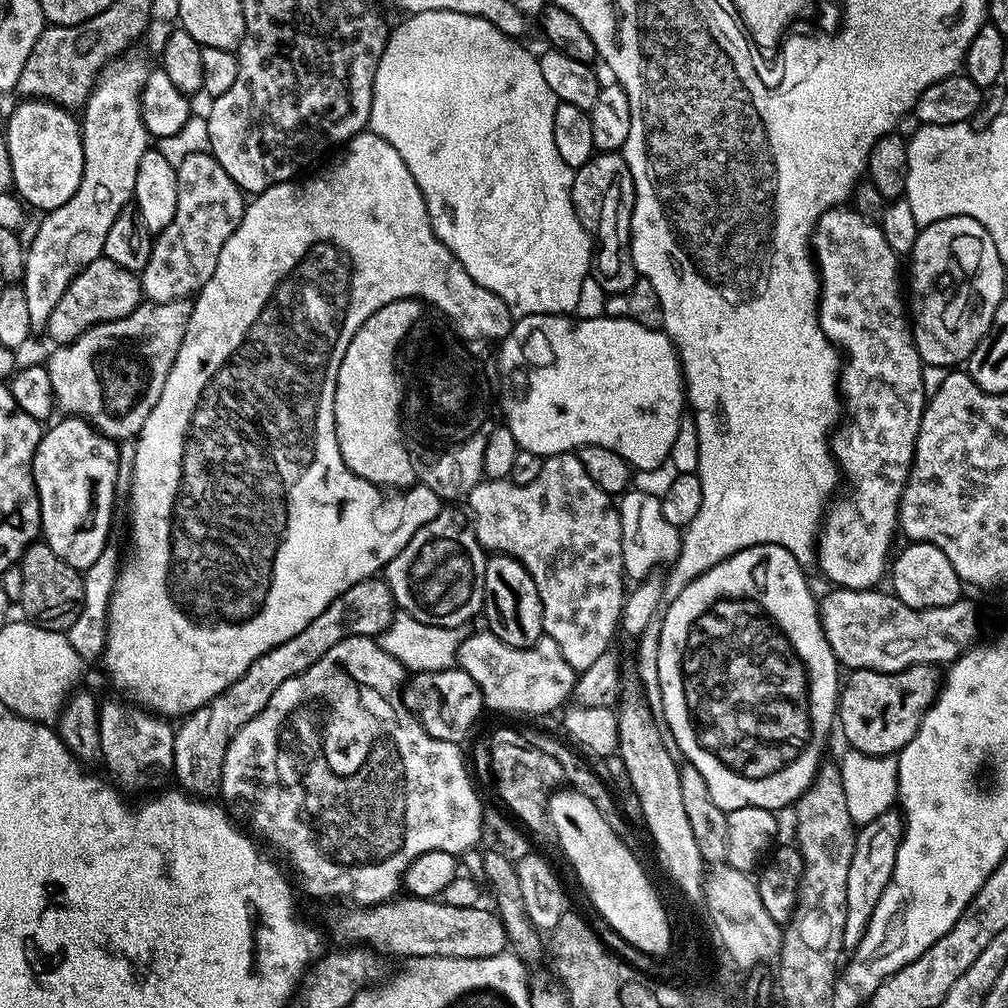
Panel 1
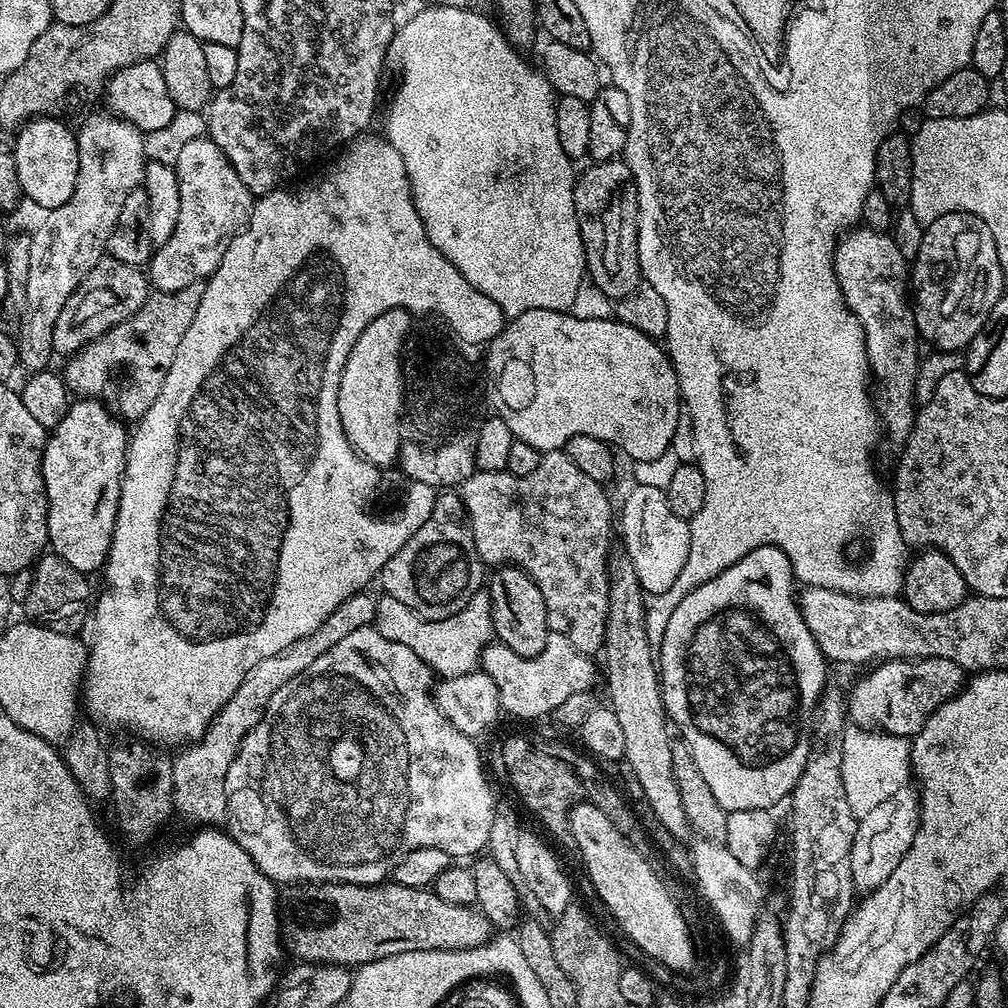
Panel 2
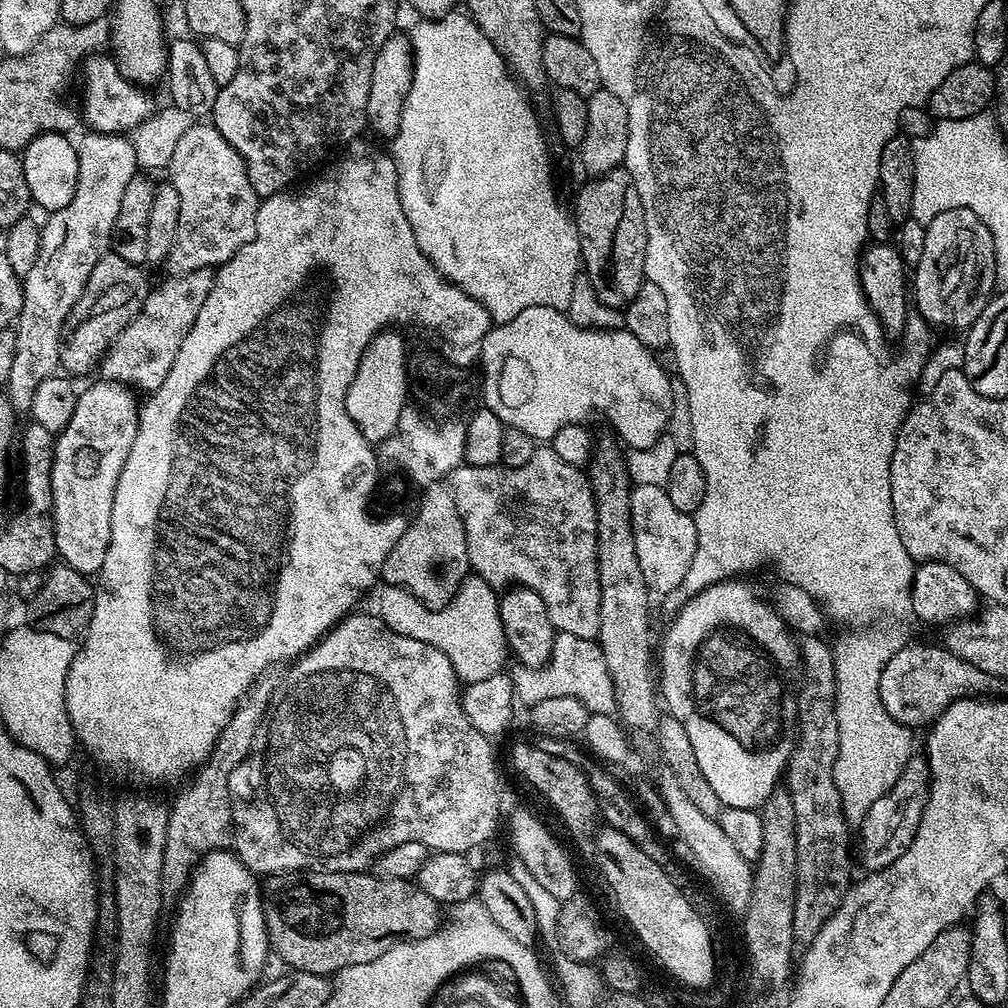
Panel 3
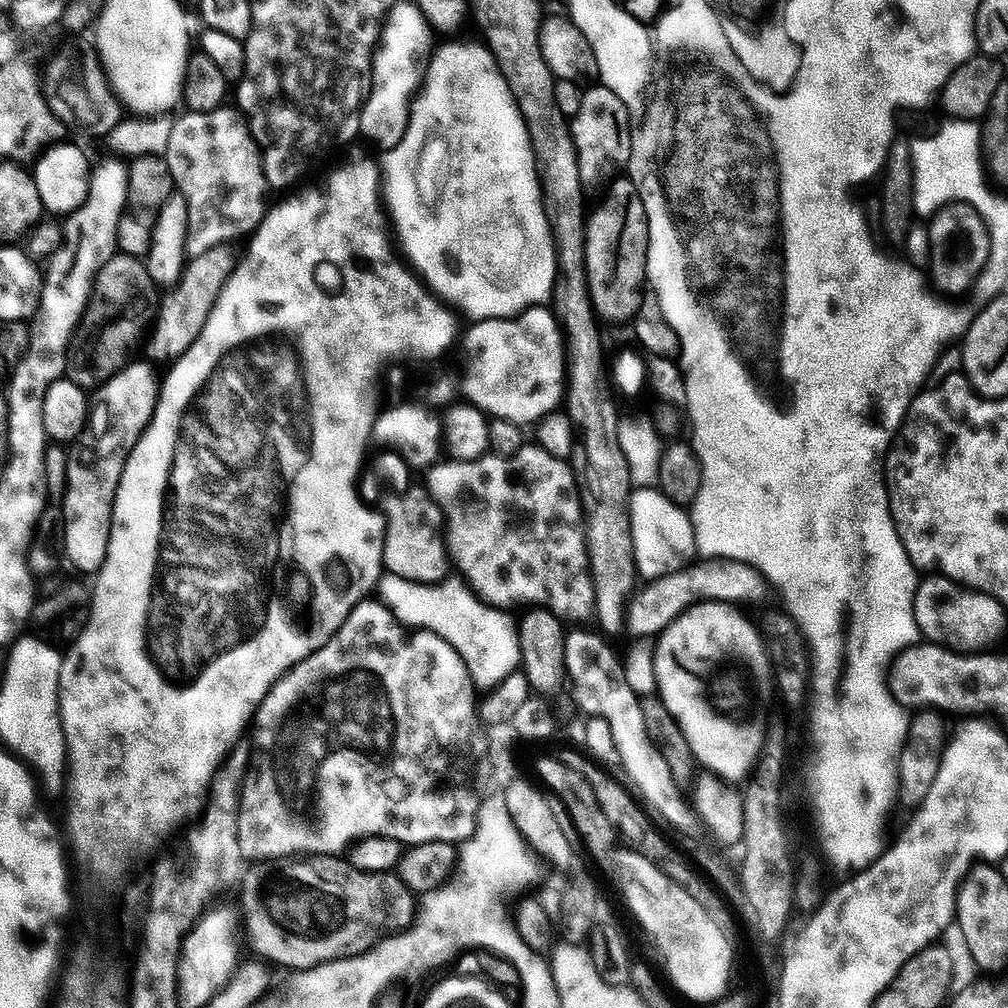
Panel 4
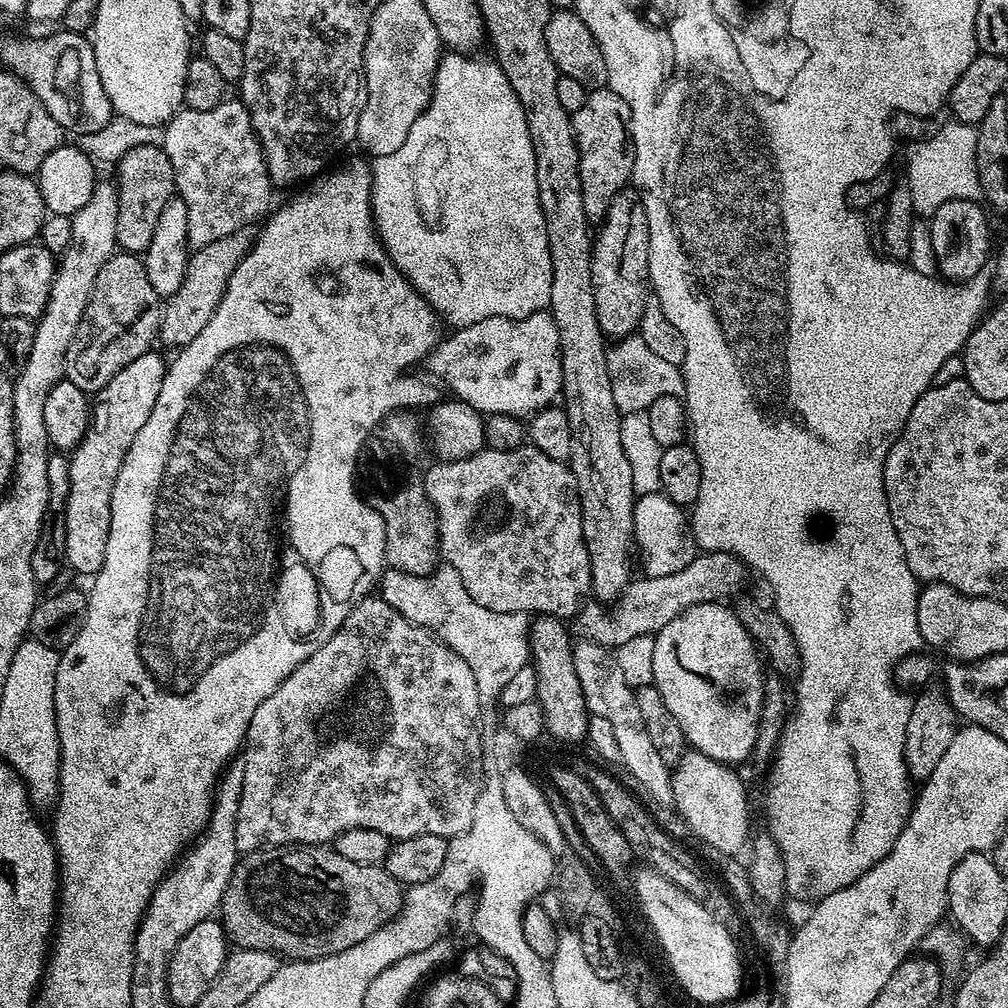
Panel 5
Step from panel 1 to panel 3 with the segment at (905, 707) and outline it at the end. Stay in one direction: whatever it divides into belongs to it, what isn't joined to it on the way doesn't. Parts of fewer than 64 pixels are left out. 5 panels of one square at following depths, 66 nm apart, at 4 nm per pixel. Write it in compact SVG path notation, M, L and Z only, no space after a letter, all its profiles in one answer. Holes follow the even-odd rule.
M909 642L882 670L880 697L886 714L913 730L931 725L954 702L987 697L991 693L988 691L998 684L997 677L978 670L978 666L970 666L970 662L958 658L949 648L936 644Z

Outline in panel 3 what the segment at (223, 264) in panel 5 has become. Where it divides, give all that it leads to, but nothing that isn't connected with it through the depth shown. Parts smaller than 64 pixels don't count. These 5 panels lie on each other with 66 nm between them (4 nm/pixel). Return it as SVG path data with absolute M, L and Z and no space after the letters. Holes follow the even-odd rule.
M202 268L181 276L169 275L167 279L149 291L146 302L139 305L132 321L104 353L98 365L103 379L129 385L144 394L156 392L166 382L166 374L170 374L170 366L174 366L174 358L178 358L178 350L182 350L182 342L198 318L198 310L202 310L202 302L210 294L214 272Z

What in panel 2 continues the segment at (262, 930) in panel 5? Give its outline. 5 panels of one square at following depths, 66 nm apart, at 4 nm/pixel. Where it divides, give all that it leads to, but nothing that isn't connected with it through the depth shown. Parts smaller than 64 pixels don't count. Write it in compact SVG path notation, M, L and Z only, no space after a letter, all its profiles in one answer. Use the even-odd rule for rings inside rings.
M301 882L289 884L278 896L278 936L284 939L288 952L297 961L305 964L343 964L359 966L369 964L382 958L390 958L394 954L402 954L410 950L450 950L451 948L482 948L493 935L494 927L476 906L458 906L450 902L442 902L435 890L428 888L411 888L395 882L382 884L333 884L331 882Z

